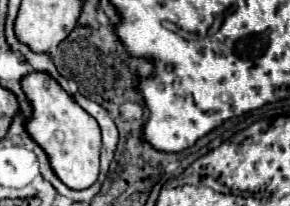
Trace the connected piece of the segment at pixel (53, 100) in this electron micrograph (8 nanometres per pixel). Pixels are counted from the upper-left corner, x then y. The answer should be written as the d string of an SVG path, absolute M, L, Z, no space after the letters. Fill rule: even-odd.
M30 73L22 81L22 91L32 105L32 115L24 127L28 135L46 151L56 177L70 189L88 189L98 179L100 155L100 127L96 121L76 105L76 101L44 73Z

